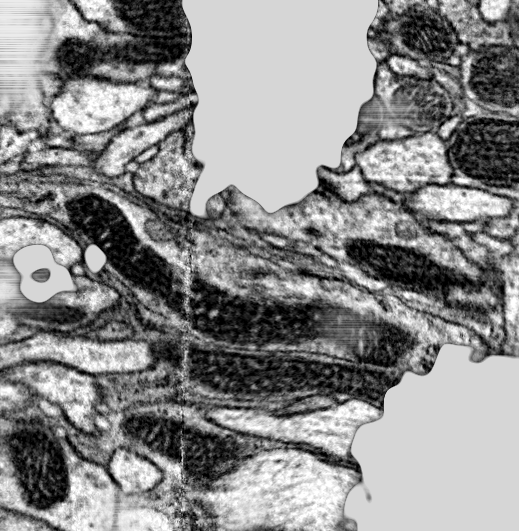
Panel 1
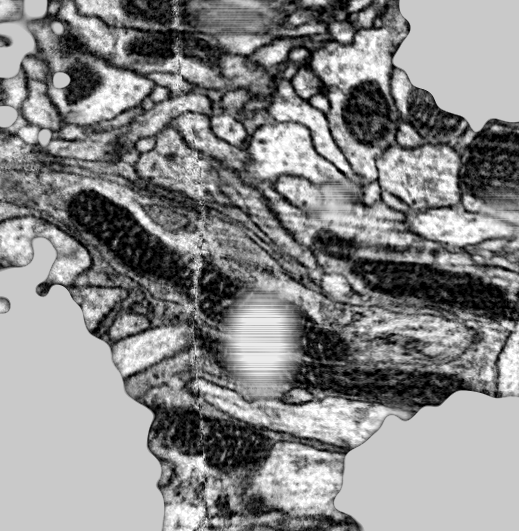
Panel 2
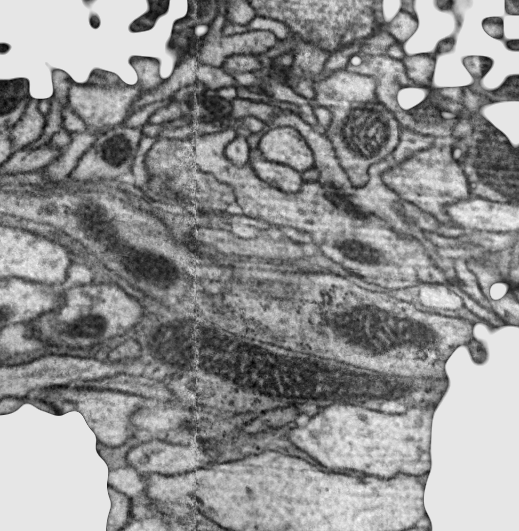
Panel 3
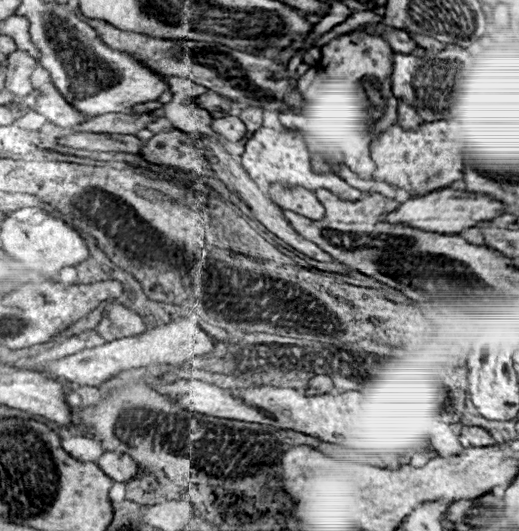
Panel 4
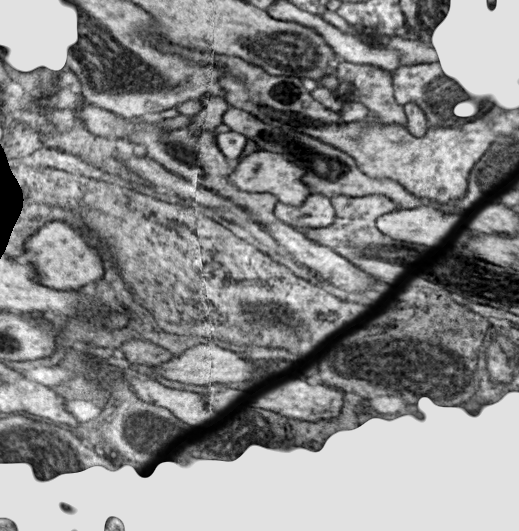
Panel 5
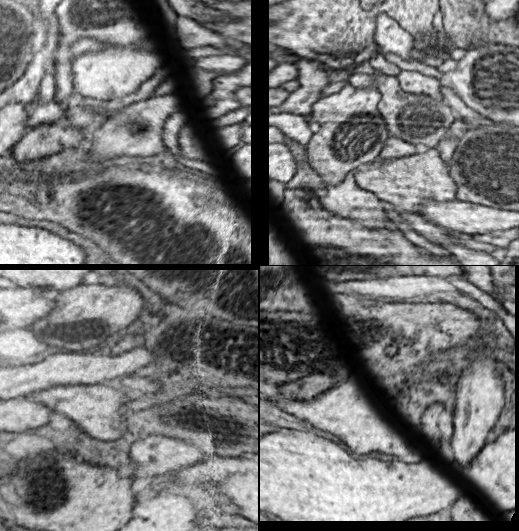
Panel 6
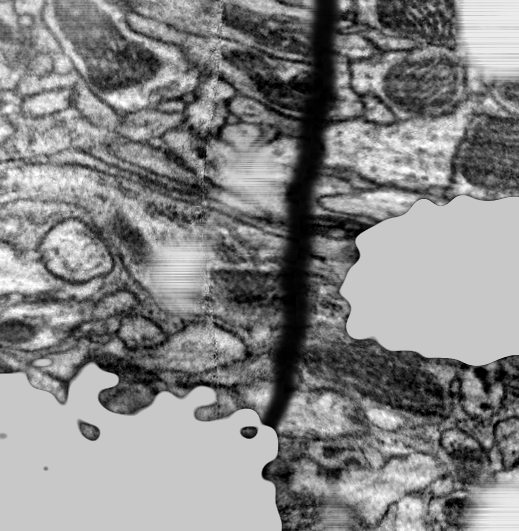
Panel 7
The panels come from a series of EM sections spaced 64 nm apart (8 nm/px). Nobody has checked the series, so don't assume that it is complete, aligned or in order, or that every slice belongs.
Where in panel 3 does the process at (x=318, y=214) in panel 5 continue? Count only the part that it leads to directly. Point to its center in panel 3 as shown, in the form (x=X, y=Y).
(x=287, y=180)

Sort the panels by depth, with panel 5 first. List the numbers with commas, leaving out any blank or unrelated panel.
5, 7, 4, 2, 1, 6, 3

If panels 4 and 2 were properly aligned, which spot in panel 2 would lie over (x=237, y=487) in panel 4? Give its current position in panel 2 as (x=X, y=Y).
(x=245, y=482)

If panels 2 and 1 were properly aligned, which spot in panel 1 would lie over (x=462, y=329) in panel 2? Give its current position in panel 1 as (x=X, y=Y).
(x=455, y=335)

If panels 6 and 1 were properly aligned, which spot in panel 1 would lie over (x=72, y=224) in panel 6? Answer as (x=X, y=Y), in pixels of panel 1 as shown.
(x=69, y=224)

